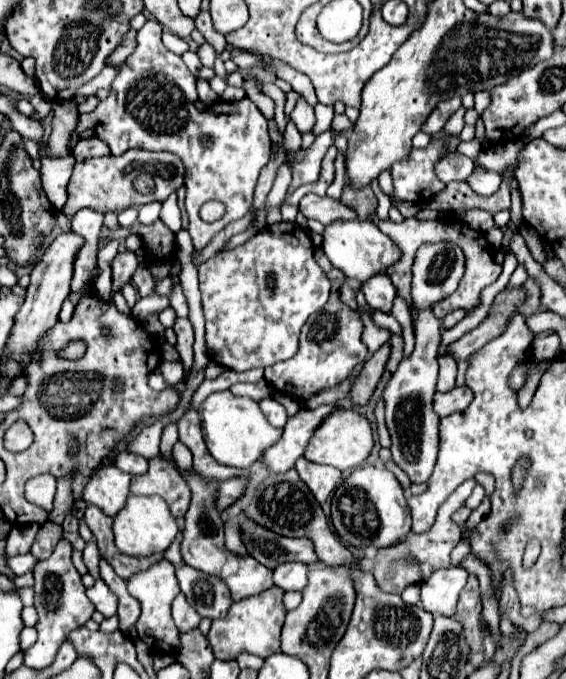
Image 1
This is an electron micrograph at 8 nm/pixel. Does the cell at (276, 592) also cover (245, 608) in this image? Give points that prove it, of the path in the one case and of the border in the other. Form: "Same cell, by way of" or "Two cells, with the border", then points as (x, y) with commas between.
Same cell, by way of (263, 608)

